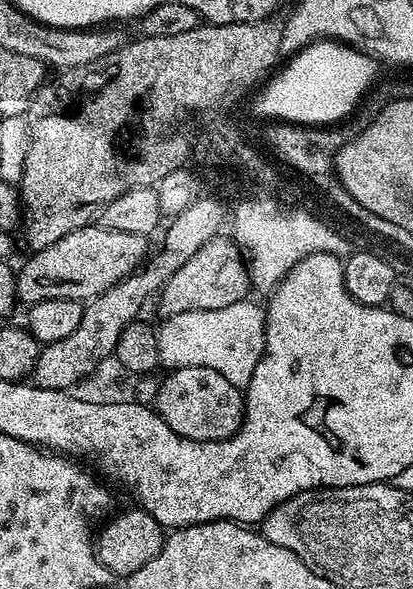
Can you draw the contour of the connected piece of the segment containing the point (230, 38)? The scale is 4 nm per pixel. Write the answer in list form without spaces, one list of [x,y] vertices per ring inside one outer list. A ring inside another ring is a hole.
[[[264,18],[261,22],[235,22],[225,26],[201,24],[198,28],[194,28],[190,32],[182,32],[178,36],[139,37],[135,40],[136,42],[125,41],[123,46],[110,52],[110,56],[100,60],[100,66],[92,65],[92,70],[88,70],[88,74],[84,74],[84,78],[76,78],[76,82],[80,82],[80,86],[76,86],[76,82],[72,82],[72,86],[68,86],[68,94],[92,94],[92,98],[84,98],[84,106],[80,106],[80,110],[72,110],[72,114],[68,114],[68,118],[64,118],[64,114],[56,114],[56,118],[44,118],[44,122],[40,122],[40,126],[36,126],[36,138],[28,138],[26,168],[22,168],[22,180],[18,183],[18,189],[22,207],[22,231],[24,230],[24,238],[28,241],[29,251],[44,250],[50,244],[62,240],[62,236],[86,225],[86,218],[80,215],[84,206],[100,208],[134,188],[143,186],[154,188],[162,180],[162,176],[170,176],[170,172],[181,169],[186,163],[188,148],[183,147],[181,143],[166,144],[161,142],[159,137],[166,133],[164,114],[170,112],[172,114],[173,111],[180,108],[212,106],[217,103],[225,103],[226,100],[235,103],[247,90],[255,91],[277,69],[276,61],[281,61],[280,49],[282,48],[283,31],[284,27],[279,21]]]

